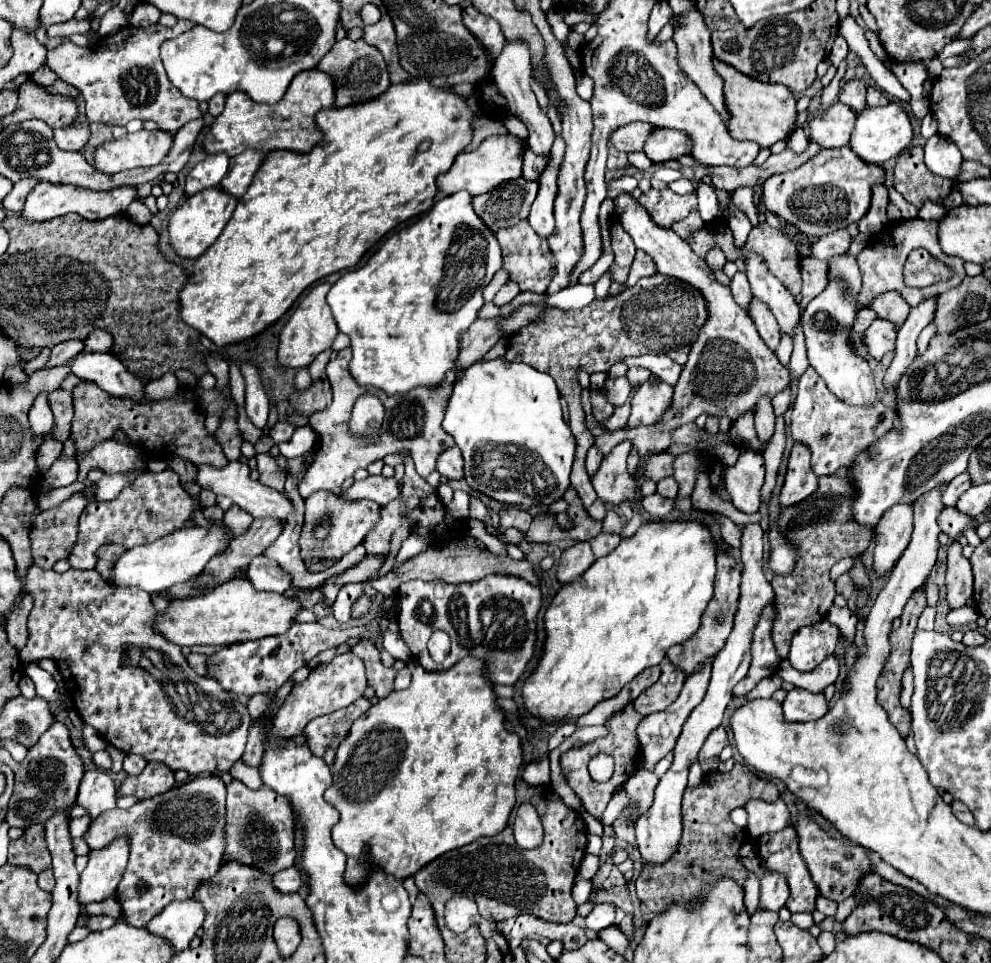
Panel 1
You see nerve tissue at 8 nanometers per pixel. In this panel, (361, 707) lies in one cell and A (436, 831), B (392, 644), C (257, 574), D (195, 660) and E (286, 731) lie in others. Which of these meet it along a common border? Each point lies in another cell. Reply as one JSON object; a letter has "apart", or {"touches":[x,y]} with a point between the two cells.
{"A":{"touches":[347,733]},"B":"apart","C":"apart","D":"apart","E":{"touches":[330,712]}}

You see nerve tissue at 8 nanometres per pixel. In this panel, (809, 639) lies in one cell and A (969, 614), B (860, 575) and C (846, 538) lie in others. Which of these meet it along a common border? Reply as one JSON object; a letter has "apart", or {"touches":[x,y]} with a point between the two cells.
{"A":"apart","B":"apart","C":{"touches":[798,630]}}

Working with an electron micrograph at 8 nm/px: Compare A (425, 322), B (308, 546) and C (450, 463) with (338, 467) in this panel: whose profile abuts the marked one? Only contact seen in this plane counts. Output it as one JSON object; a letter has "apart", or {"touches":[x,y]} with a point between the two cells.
{"A":{"touches":[382,390]},"B":{"touches":[322,490]},"C":{"touches":[440,454]}}

